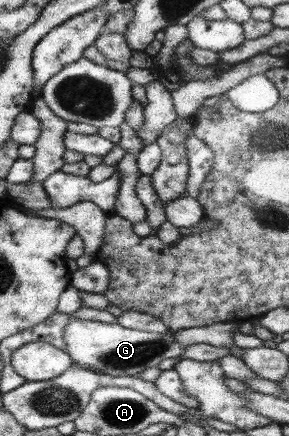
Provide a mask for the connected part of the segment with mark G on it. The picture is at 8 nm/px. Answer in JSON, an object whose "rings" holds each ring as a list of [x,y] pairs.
{"rings":[[[69,316],[63,329],[64,352],[73,364],[88,367],[101,374],[113,378],[120,376],[136,376],[145,368],[157,367],[167,358],[177,358],[183,353],[183,347],[177,344],[168,330],[163,334],[156,332],[143,332],[123,328],[116,322],[105,324],[94,320],[79,320]]]}

